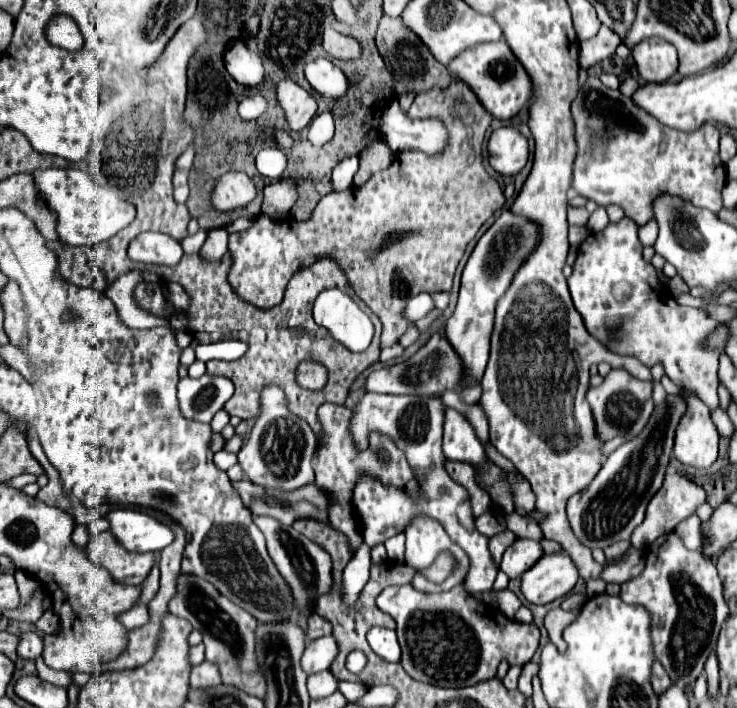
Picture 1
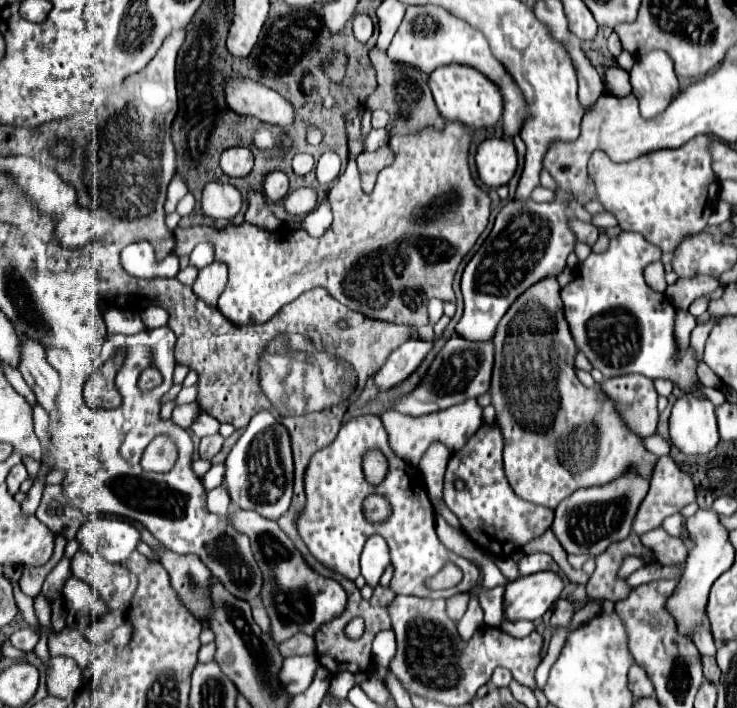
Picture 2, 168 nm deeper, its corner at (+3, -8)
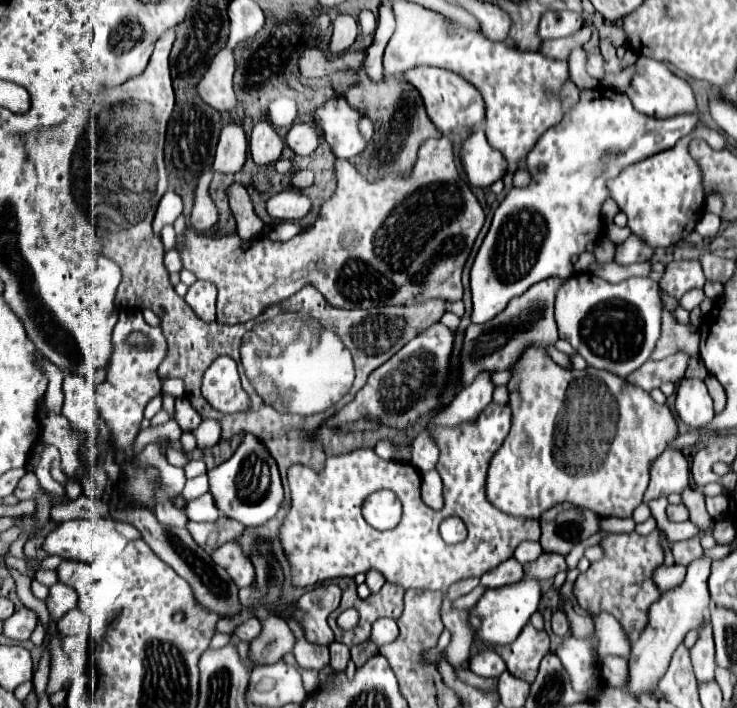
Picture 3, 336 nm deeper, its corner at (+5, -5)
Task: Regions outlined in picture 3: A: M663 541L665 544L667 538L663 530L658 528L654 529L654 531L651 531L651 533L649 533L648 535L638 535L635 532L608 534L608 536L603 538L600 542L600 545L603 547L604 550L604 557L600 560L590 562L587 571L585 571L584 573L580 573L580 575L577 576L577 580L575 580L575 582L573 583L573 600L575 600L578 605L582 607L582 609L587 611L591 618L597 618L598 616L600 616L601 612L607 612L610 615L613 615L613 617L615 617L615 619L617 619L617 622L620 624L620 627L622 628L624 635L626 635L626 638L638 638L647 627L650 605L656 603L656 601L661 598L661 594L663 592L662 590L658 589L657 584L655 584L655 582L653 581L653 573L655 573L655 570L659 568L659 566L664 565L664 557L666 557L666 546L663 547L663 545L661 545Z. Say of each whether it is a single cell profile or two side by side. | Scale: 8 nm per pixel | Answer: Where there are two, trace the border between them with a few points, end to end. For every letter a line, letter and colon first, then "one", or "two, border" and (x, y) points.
A: one

